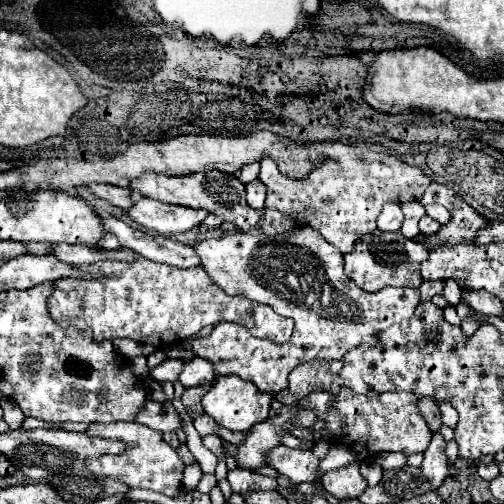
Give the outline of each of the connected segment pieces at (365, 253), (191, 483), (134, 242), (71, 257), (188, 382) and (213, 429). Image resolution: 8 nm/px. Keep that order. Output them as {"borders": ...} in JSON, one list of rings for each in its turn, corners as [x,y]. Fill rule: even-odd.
{"borders":[[[[372,232],[366,238],[382,238],[382,242],[364,242],[358,240],[350,254],[344,254],[344,274],[356,282],[358,288],[366,292],[378,292],[386,286],[408,286],[418,288],[422,284],[420,264],[428,258],[428,248],[402,236],[402,232]],[[392,282],[392,284],[384,284]]],[[[190,464],[190,466],[186,466],[186,470],[184,470],[184,478],[182,478],[182,484],[186,486],[186,488],[196,488],[196,484],[198,484],[198,480],[200,480],[200,476],[202,476],[202,470],[200,470],[200,466],[198,464]]],[[[118,218],[104,220],[104,230],[110,234],[116,234],[120,240],[120,246],[130,248],[154,262],[166,262],[176,268],[202,266],[200,258],[192,252],[192,246],[182,244],[178,240],[172,240],[166,236],[154,236],[154,234],[130,228]]],[[[58,244],[52,252],[58,260],[72,264],[72,266],[84,266],[94,264],[100,260],[100,252],[88,248],[88,246],[72,246],[72,244]]],[[[192,358],[180,378],[178,378],[186,388],[192,388],[192,386],[202,386],[202,384],[212,384],[216,380],[216,370],[202,358]]],[[[204,413],[202,416],[193,420],[193,425],[200,434],[201,437],[218,433],[218,424],[214,421],[211,416]]]]}

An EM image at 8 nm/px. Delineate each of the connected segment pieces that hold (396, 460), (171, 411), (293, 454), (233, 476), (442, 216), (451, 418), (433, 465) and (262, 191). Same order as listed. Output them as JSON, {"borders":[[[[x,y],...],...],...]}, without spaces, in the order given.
{"borders":[[[[386,452],[386,454],[380,454],[380,458],[378,458],[378,464],[384,468],[384,470],[390,470],[390,468],[402,468],[402,466],[406,466],[406,462],[408,462],[408,458],[406,458],[406,454],[392,454],[392,452]]],[[[148,400],[144,404],[144,408],[140,410],[140,414],[136,416],[136,422],[144,424],[148,428],[160,430],[160,432],[178,432],[178,430],[182,430],[182,418],[170,402],[160,404],[160,402]]],[[[276,446],[272,452],[268,452],[268,464],[276,472],[288,476],[292,482],[310,482],[314,478],[320,478],[318,472],[320,460],[310,450],[292,450],[286,446]]],[[[244,468],[230,470],[228,472],[228,482],[232,486],[232,492],[236,492],[236,494],[244,494],[248,490],[272,490],[272,488],[278,488],[274,478],[254,474],[254,472],[244,470]]],[[[430,204],[430,206],[426,206],[426,214],[428,214],[430,218],[438,220],[440,224],[446,224],[446,222],[450,220],[450,212],[448,212],[444,206],[440,206],[440,204]]],[[[442,402],[442,404],[439,405],[439,409],[443,425],[455,428],[459,416],[457,411],[453,408],[453,406],[448,402]]],[[[434,432],[430,446],[424,452],[424,462],[422,462],[422,472],[424,476],[432,482],[434,488],[442,486],[446,474],[448,474],[448,458],[446,458],[446,440],[444,436],[440,436],[440,432]]],[[[252,180],[246,184],[246,200],[252,208],[264,208],[264,198],[266,198],[266,188],[260,180]]]]}

